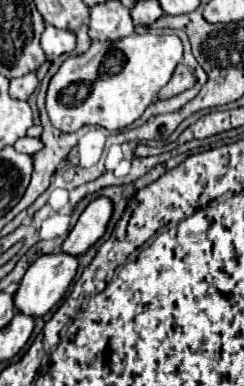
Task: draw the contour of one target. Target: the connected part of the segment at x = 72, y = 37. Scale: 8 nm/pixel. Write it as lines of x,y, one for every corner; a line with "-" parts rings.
48,25
42,33
40,45
48,61
54,61
62,53
70,53
76,47
76,33
70,33
70,29
54,29
52,25

